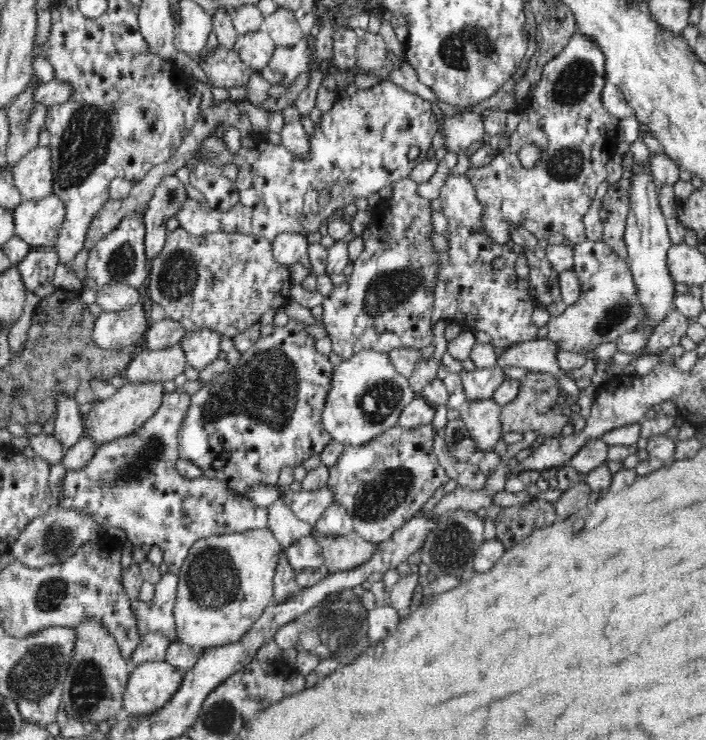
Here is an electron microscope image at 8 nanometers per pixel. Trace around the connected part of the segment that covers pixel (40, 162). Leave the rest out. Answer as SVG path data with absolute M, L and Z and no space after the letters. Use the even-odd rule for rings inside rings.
M36 146L16 166L13 166L14 181L28 200L40 200L53 192L51 151L46 146Z

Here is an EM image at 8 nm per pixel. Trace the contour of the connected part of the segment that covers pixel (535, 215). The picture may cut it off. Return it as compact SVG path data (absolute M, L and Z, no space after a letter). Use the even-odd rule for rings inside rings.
M577 31L564 50L544 64L540 80L531 86L530 95L521 103L523 119L512 133L510 146L496 154L488 165L468 167L465 175L473 184L476 197L484 205L484 226L496 241L508 242L509 230L513 227L508 224L518 223L532 232L536 239L560 234L570 247L587 239L583 218L595 199L598 186L606 182L606 163L616 152L618 144L617 120L603 103L606 84L606 56L602 48L593 38ZM527 145L540 149L540 158L531 167L524 167L520 159L520 152Z

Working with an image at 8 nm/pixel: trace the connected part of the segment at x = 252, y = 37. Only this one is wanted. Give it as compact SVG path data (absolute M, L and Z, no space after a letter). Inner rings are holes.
M261 29L258 32L237 35L233 51L247 66L262 70L270 62L275 46L269 33Z

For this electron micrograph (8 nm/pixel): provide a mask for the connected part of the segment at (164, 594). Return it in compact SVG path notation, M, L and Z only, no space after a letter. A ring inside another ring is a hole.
M168 572L156 582L152 600L131 603L132 613L139 625L140 636L150 631L162 631L172 639L172 642L178 641L175 631L178 586L178 575Z

